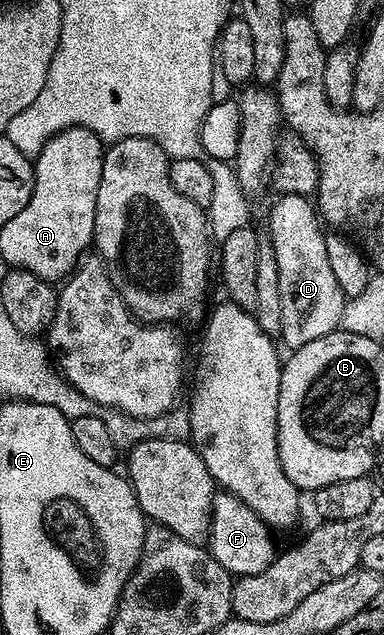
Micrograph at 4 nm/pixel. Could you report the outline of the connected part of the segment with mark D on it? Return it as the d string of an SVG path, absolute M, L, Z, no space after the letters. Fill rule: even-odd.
M282 194L275 200L268 214L267 237L274 248L274 260L278 260L278 292L282 292L279 337L288 348L295 348L337 329L346 299L326 256L326 230L317 207L308 198L293 194Z

